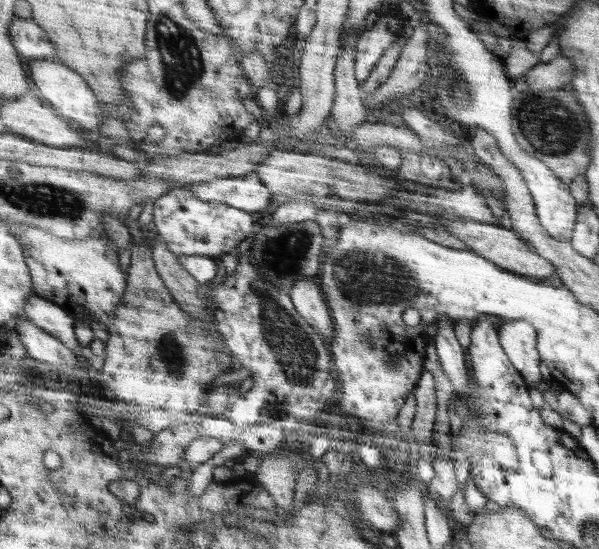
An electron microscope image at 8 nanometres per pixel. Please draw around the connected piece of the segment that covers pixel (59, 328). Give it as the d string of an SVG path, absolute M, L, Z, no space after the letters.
M36 293L32 295L24 308L28 318L46 332L60 338L68 348L78 352L79 343L74 333L75 318L68 314L62 306L46 300Z

